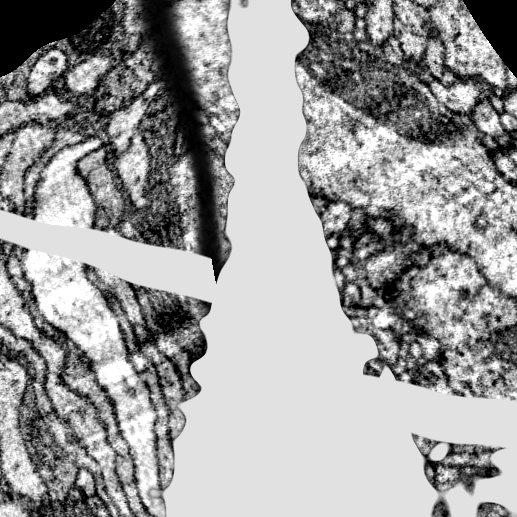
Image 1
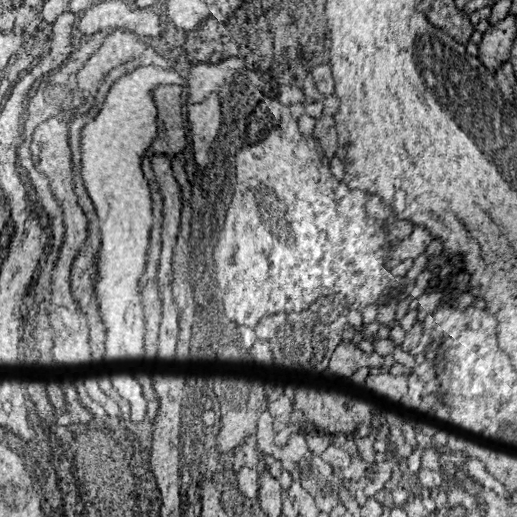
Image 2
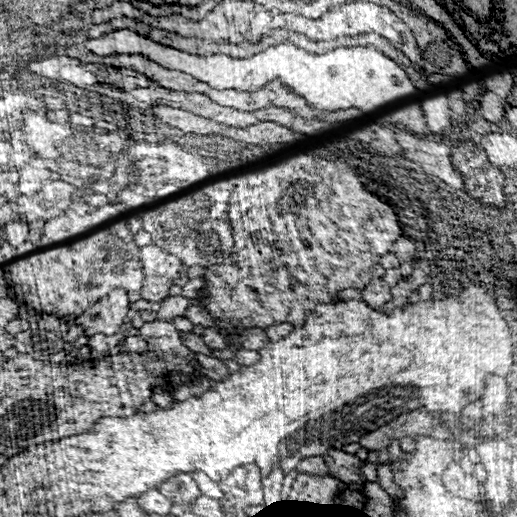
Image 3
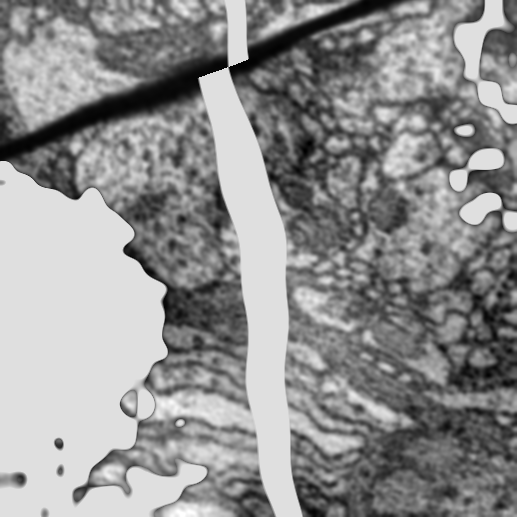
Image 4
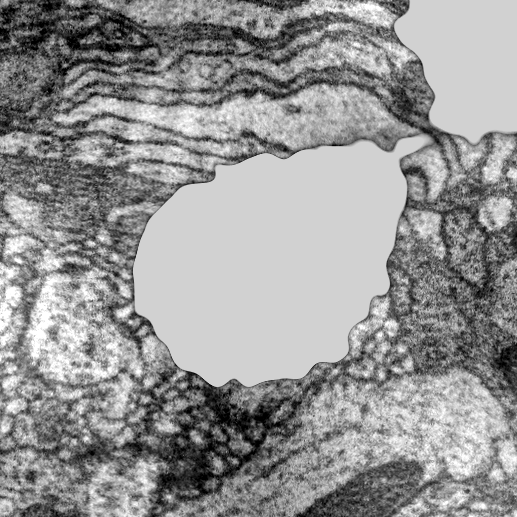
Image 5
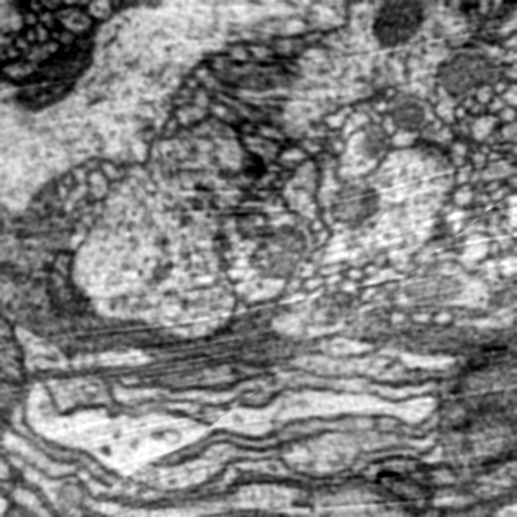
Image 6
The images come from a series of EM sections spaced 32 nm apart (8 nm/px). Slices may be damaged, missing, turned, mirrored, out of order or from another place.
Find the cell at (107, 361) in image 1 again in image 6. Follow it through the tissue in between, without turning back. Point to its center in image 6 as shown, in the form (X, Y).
(133, 445)

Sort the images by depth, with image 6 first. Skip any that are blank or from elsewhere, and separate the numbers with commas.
6, 4, 3, 5, 2, 1

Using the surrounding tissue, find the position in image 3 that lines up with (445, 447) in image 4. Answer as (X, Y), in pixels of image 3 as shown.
(13, 50)

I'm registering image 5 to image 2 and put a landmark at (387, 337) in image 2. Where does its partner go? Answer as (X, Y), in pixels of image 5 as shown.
(169, 398)

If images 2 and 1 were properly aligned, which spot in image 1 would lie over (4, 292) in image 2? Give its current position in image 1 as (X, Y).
(0, 418)

